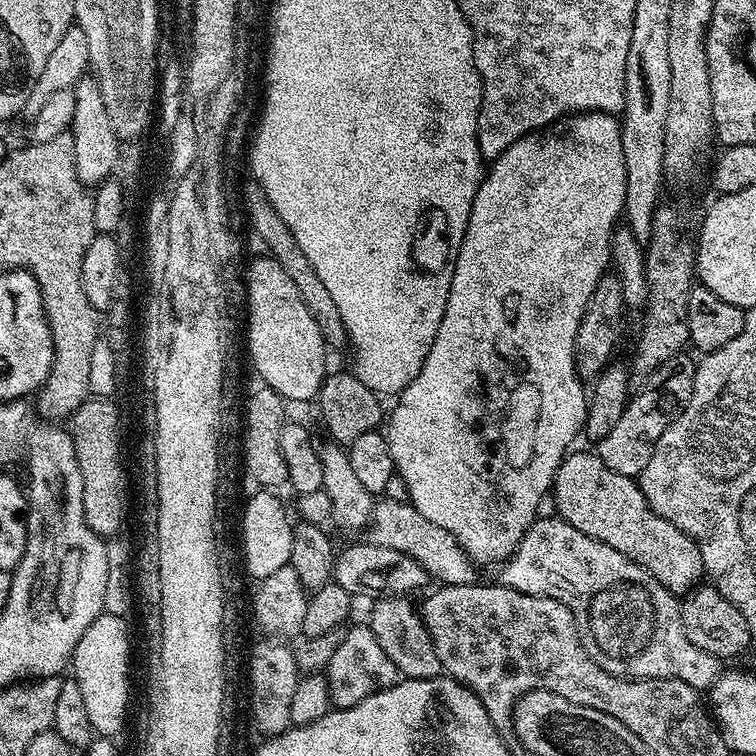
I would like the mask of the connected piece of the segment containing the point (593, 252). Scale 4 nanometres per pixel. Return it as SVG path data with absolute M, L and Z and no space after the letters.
M607 112L566 116L539 132L529 132L518 138L518 142L509 146L497 160L491 161L478 186L478 194L474 194L470 218L454 266L450 294L446 298L446 310L438 326L438 334L434 334L434 346L430 346L430 354L426 354L426 362L422 362L422 370L418 370L414 382L399 393L400 405L390 412L388 428L386 424L392 466L398 480L408 491L407 499L416 507L418 514L430 518L430 522L442 526L442 530L452 532L464 553L477 566L499 566L511 556L525 530L537 520L539 512L536 511L544 495L553 491L558 466L584 426L589 393L585 381L576 373L576 339L578 326L582 326L586 306L594 294L594 286L598 286L600 279L609 271L612 233L618 227L616 211L626 202L626 158L621 157L620 125L621 121Z

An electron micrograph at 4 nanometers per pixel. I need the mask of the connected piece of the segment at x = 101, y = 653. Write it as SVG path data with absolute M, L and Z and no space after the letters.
M94 618L73 650L70 661L71 675L82 689L86 711L90 713L93 733L109 738L112 728L120 728L120 712L124 712L124 659L128 643L124 636L124 624L120 620Z

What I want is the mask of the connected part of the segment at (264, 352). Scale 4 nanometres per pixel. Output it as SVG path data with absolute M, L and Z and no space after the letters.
M267 254L247 265L247 278L248 352L257 374L285 401L315 401L326 375L326 345L314 318L310 318L310 310L306 310L306 302L302 302L302 294L298 294L298 286L294 286L290 274L282 270L277 260Z

